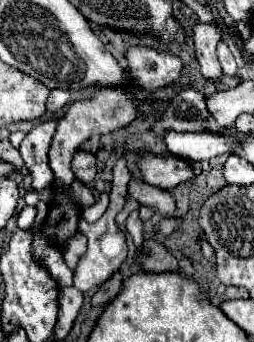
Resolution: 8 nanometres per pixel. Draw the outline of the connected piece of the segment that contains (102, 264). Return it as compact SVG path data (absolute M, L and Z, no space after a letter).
M119 159L119 161L115 163L115 167L113 167L113 181L111 181L113 189L111 189L111 195L109 195L109 197L111 197L111 203L109 203L106 212L102 215L101 219L99 219L97 223L93 223L93 225L85 223L82 216L79 218L78 231L85 233L85 237L87 238L87 250L85 255L83 255L83 259L79 261L79 267L73 271L73 287L77 287L77 289L83 291L83 293L87 293L87 291L91 291L91 289L103 285L103 283L121 267L121 263L123 263L125 257L127 257L127 245L125 245L123 233L119 231L115 218L125 204L125 197L127 197L127 189L125 189L125 187L127 187L129 179L131 179L131 175L129 175L129 169L127 169L127 165L125 165L125 159Z

